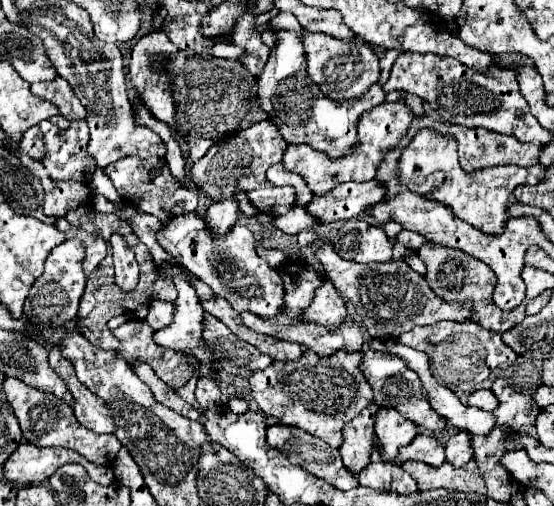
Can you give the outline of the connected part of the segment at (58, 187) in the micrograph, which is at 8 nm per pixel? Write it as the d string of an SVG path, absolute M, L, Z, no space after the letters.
M27 154L21 156L23 166L27 166L31 170L31 174L35 174L41 182L43 182L43 192L45 192L45 200L43 200L43 212L49 216L65 216L65 212L81 206L81 194L85 194L85 186L79 182L57 182L53 178L49 178L49 174L43 170L43 164L27 158Z

